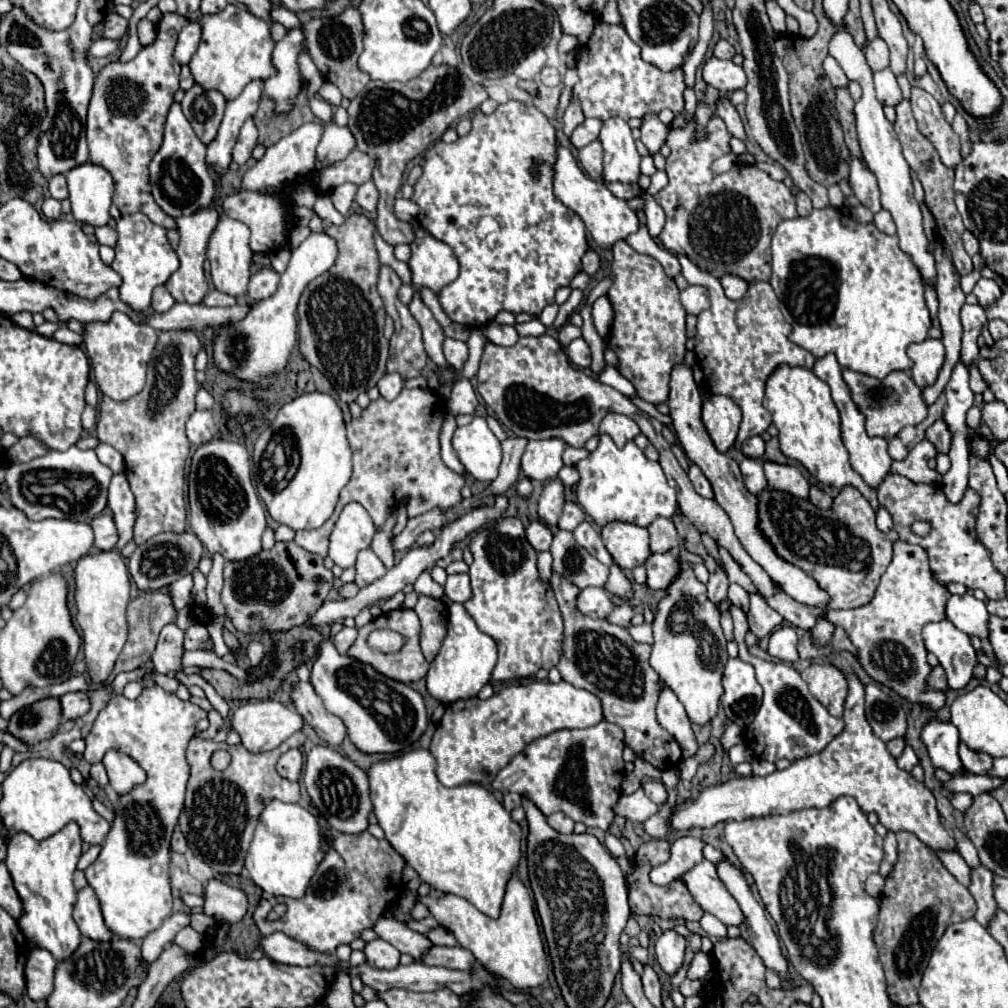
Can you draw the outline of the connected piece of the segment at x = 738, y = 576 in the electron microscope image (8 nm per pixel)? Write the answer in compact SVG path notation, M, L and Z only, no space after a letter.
M718 546L718 550L729 582L742 586L742 588L744 588L748 593L758 593L750 578L742 572L740 566L734 561L728 551L721 546Z

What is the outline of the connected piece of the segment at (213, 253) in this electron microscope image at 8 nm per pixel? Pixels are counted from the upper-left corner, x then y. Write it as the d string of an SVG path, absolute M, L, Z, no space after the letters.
M220 216L218 224L210 236L208 242L208 260L212 264L212 282L214 288L220 292L226 292L228 296L240 298L246 294L248 282L250 282L250 266L252 266L252 250L248 246L248 238L250 238L250 230L246 224L232 220L228 216Z

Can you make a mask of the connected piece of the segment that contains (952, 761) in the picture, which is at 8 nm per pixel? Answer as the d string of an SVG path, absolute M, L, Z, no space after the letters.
M930 718L922 728L922 742L934 766L946 770L948 774L960 774L964 770L958 758L958 728L954 728L952 722Z

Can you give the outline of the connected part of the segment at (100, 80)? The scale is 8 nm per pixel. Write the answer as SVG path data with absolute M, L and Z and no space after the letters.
M166 12L158 22L158 36L154 44L144 46L138 56L126 64L110 62L106 64L94 82L94 94L88 106L89 161L102 164L114 178L112 202L118 206L120 214L146 214L154 224L164 228L176 228L176 222L166 216L150 194L148 184L148 164L158 152L164 134L166 112L174 102L178 90L180 64L174 60L174 44L180 28L186 20L178 14Z

